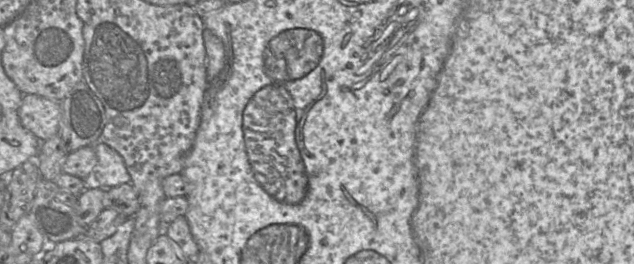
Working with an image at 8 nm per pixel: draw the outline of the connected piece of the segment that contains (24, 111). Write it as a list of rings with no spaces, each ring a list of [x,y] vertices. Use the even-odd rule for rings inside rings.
[[[24,94],[18,116],[21,125],[40,141],[45,141],[60,132],[60,102],[35,94]]]

